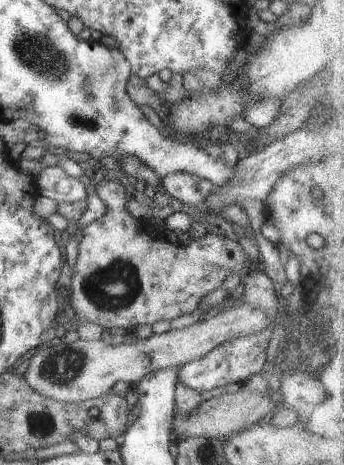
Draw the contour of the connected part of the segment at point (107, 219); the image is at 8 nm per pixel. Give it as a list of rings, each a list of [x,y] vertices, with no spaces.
[[[116,180],[97,182],[95,192],[106,210],[100,218],[90,221],[82,228],[82,235],[77,242],[74,273],[70,274],[70,285],[66,290],[77,322],[96,324],[102,331],[114,328],[131,331],[138,325],[150,326],[157,320],[171,321],[182,314],[190,314],[206,294],[222,286],[222,281],[228,274],[254,269],[255,264],[250,262],[239,244],[223,235],[205,232],[186,246],[174,246],[166,238],[156,240],[156,236],[152,234],[153,229],[144,228],[141,220],[128,214],[125,207],[128,198],[122,185]]]

